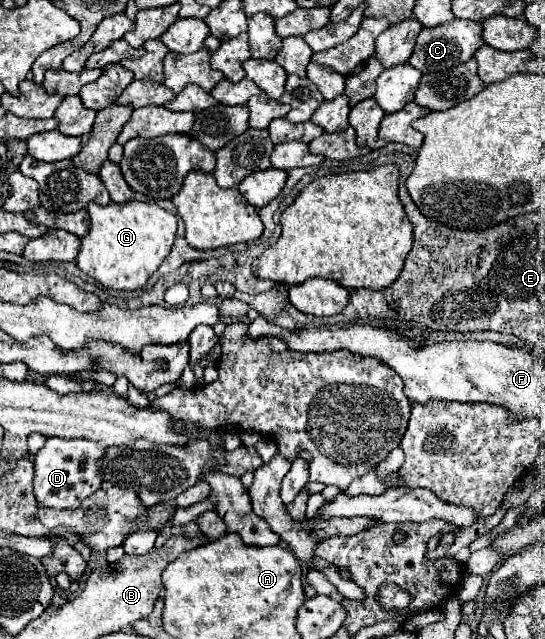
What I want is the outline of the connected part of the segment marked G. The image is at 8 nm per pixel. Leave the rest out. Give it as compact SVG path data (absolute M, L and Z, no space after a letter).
M129 201L125 205L109 203L107 207L91 203L89 215L91 229L81 239L77 267L107 289L131 291L143 287L173 247L177 231L175 215L157 207L155 203L141 201Z

